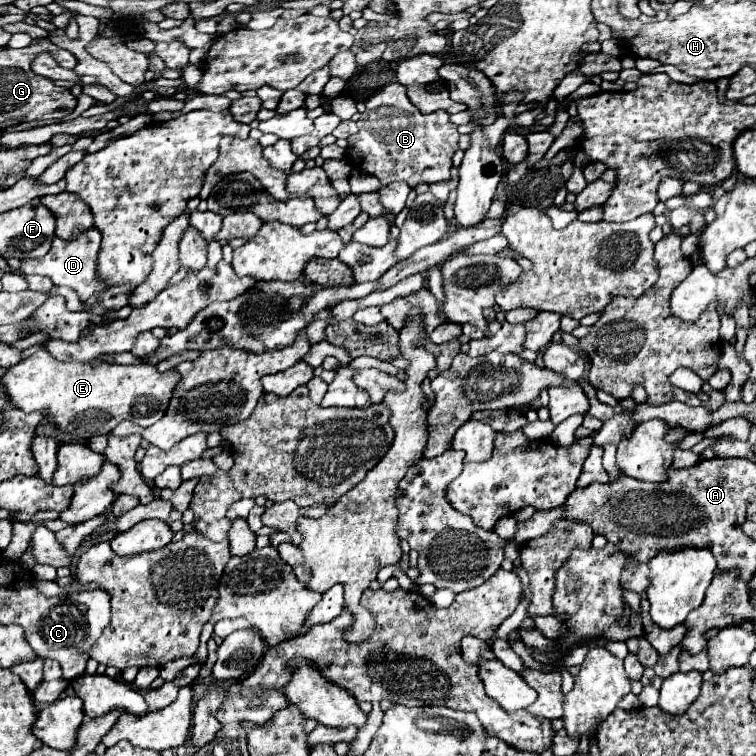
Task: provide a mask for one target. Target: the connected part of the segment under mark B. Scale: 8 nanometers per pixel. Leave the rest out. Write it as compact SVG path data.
M393 82L377 90L367 100L367 112L361 116L359 132L349 138L347 156L355 168L377 176L383 186L405 180L411 188L415 188L421 182L435 184L449 180L451 158L459 150L457 140L457 124L449 120L445 110L421 114L407 98L405 86Z

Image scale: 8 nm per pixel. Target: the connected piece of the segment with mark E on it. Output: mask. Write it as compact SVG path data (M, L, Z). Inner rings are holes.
M37 350L31 358L13 366L1 380L11 402L23 412L47 410L53 422L63 432L79 430L79 440L85 442L97 434L109 434L119 422L131 420L139 426L151 426L167 412L167 402L171 400L171 390L179 384L179 372L175 368L159 374L153 364L103 364L103 362L59 362L47 350Z

